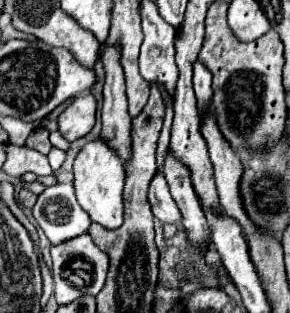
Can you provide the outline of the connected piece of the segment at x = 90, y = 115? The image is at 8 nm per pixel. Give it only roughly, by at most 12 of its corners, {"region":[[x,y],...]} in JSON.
{"region":[[82,93],[60,113],[58,131],[76,141],[94,127],[96,99]]}

